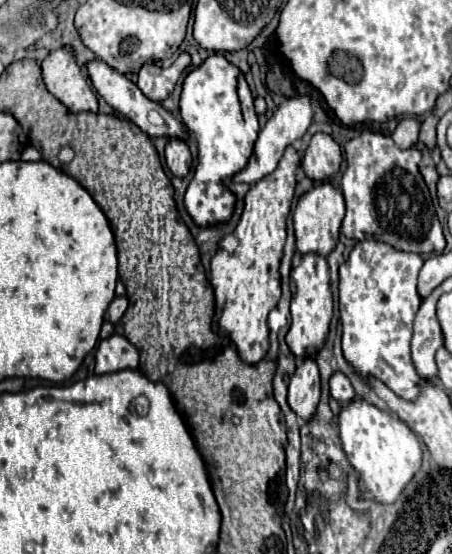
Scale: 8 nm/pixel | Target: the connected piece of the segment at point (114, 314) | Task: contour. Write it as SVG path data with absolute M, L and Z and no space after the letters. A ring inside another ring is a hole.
M115 297L115 299L111 301L111 305L109 305L109 309L107 309L105 319L111 321L111 323L117 323L117 321L123 317L125 309L127 309L127 297Z

